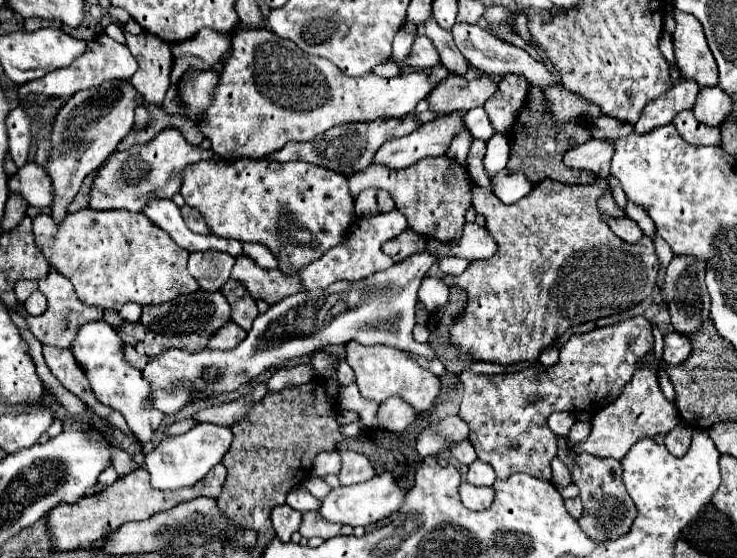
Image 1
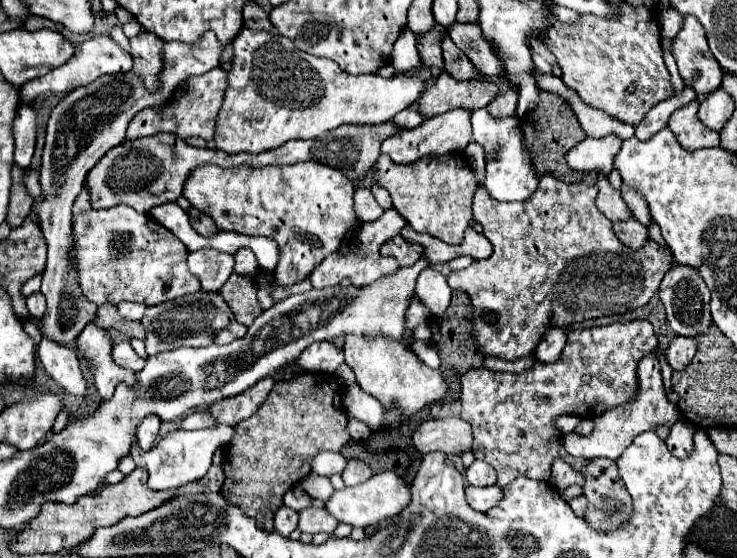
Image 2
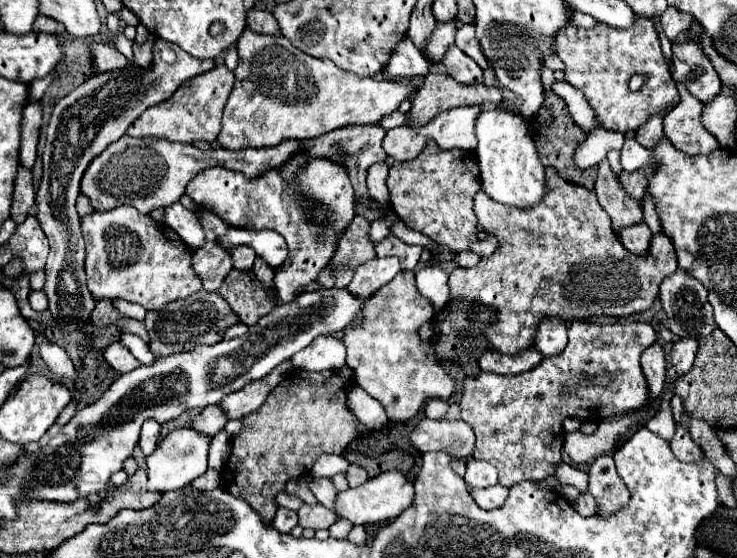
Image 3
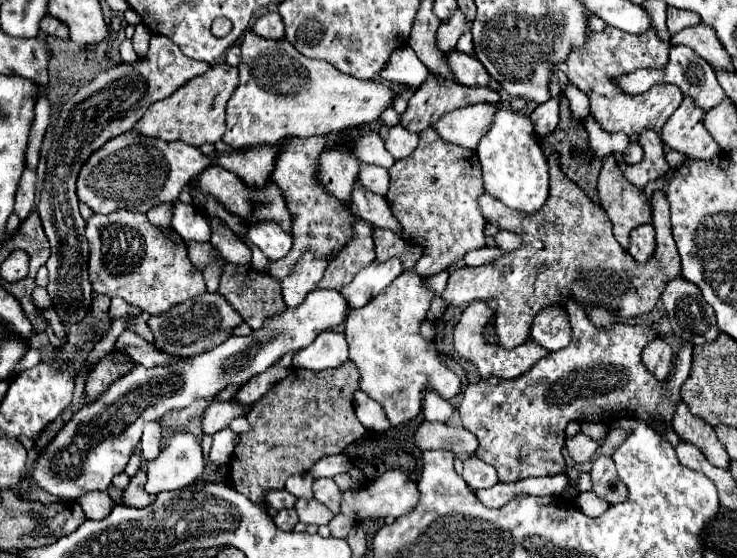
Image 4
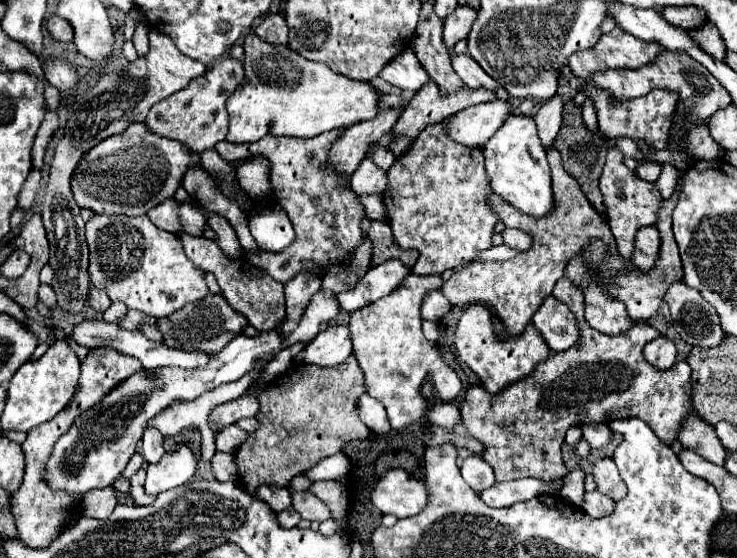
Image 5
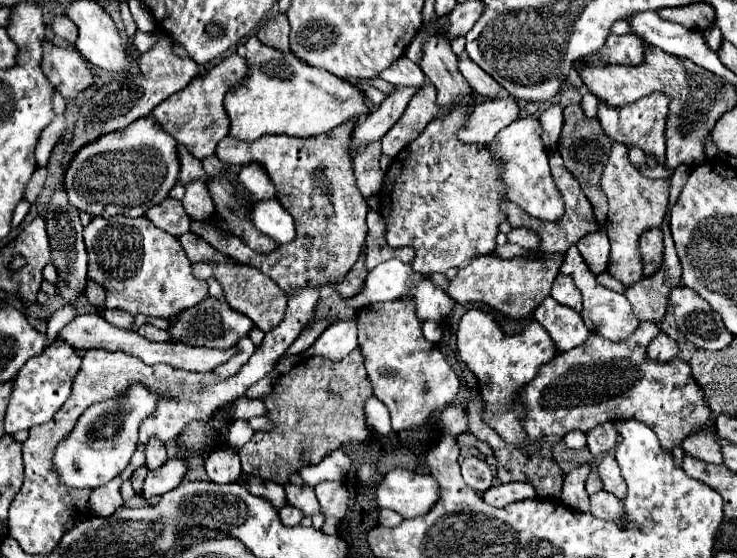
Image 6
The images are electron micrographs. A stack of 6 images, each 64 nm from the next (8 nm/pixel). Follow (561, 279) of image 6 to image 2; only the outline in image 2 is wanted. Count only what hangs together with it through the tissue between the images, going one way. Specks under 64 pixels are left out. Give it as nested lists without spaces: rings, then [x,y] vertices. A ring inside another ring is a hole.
[[[632,320],[628,324],[594,326],[582,330],[570,330],[568,342],[560,358],[552,364],[536,362],[530,370],[520,374],[490,372],[486,368],[470,370],[462,376],[462,418],[470,422],[474,432],[472,452],[476,460],[484,460],[498,472],[498,486],[508,486],[516,476],[550,480],[550,468],[556,460],[556,446],[562,442],[562,434],[554,420],[560,414],[576,414],[580,418],[594,420],[608,408],[626,404],[636,396],[636,368],[640,358],[653,352],[658,346],[658,337],[648,320]],[[676,336],[666,350],[666,360],[674,370],[684,370],[692,362],[694,354],[696,354],[696,340]]]

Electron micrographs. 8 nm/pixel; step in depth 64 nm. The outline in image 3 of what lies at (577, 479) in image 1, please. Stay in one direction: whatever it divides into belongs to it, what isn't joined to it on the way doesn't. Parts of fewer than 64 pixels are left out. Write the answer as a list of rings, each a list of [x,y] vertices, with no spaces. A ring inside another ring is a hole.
[[[610,454],[598,456],[590,464],[588,474],[590,474],[588,492],[596,498],[596,502],[600,506],[598,516],[608,516],[608,514],[612,514],[618,508],[628,504],[630,492],[628,492],[626,484],[622,482],[622,478],[618,476]]]

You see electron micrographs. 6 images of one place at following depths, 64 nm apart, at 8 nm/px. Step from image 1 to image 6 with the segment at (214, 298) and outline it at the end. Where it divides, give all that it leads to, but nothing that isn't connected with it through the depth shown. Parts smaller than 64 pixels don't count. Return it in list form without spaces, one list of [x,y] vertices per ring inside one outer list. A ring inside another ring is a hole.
[[[204,298],[200,304],[196,304],[194,308],[188,308],[186,312],[182,312],[176,322],[172,322],[172,326],[168,328],[172,342],[184,342],[190,346],[208,346],[208,348],[230,348],[236,344],[236,340],[248,336],[248,332],[254,328],[252,320],[248,320],[248,316],[234,312],[224,300],[214,300],[214,298]]]

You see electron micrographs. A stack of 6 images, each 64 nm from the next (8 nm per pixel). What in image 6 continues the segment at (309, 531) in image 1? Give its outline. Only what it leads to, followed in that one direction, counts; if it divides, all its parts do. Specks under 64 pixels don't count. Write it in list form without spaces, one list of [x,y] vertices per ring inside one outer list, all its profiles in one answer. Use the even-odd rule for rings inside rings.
[[[284,484],[284,490],[286,490],[286,498],[288,498],[288,504],[300,508],[306,516],[312,516],[316,512],[320,512],[320,504],[316,500],[316,494],[314,494],[314,488],[312,486],[294,486],[294,484]]]

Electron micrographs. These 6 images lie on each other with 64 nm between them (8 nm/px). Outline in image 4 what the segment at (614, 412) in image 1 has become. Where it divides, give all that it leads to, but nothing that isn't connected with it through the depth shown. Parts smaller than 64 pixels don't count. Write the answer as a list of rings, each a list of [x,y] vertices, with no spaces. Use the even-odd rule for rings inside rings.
[[[656,338],[642,350],[642,362],[658,380],[664,380],[674,362],[674,350],[666,340]],[[580,432],[580,434],[574,436],[574,438],[566,438],[566,448],[568,448],[568,452],[570,452],[570,456],[572,456],[574,462],[584,464],[584,462],[588,462],[588,460],[594,456],[594,452],[600,448],[600,442],[594,442],[594,440],[590,440],[590,438],[584,438],[584,434]]]

